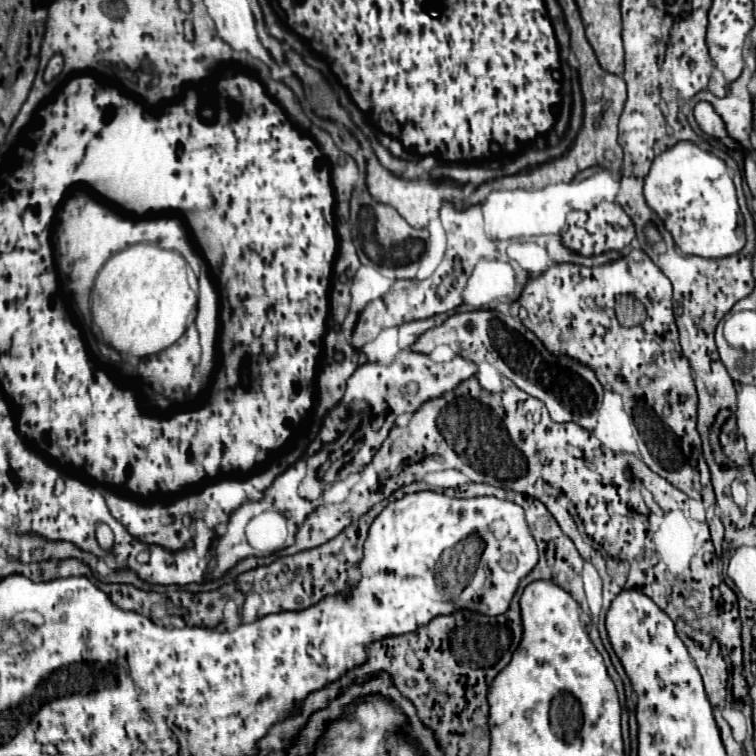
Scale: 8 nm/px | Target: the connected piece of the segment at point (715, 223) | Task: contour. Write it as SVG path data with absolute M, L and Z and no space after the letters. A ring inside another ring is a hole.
M679 142L659 154L645 178L647 206L661 218L683 254L701 258L727 258L745 246L743 216L735 186L725 162L693 142Z

